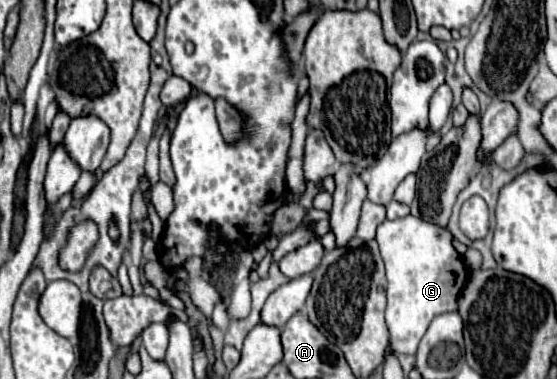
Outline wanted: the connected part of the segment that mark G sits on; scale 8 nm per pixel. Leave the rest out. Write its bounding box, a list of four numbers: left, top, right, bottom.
[376,218,468,354]

